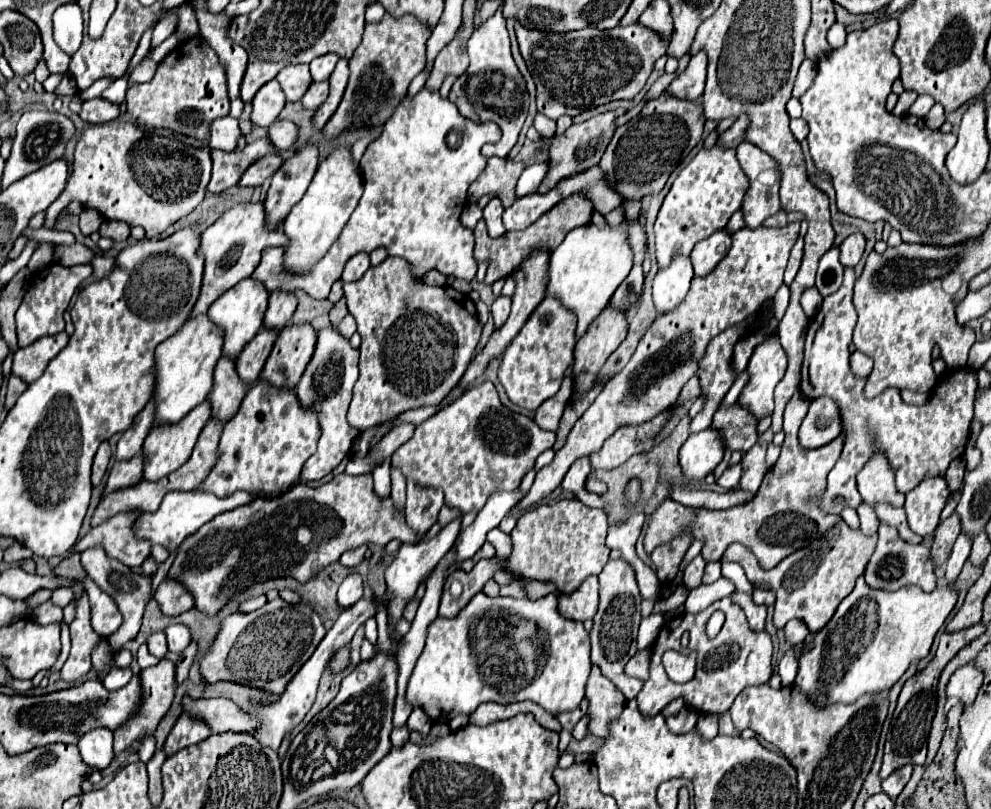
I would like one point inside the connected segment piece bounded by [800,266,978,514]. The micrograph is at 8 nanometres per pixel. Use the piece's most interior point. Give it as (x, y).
(920, 441)

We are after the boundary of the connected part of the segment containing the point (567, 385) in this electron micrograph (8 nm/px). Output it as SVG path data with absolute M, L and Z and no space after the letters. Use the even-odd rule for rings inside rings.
M568 374L568 376L562 380L560 390L558 390L552 398L544 400L544 402L540 404L540 408L536 410L536 416L534 416L536 424L538 424L540 428L546 428L546 430L558 430L562 412L564 412L564 408L566 408L566 402L570 400L570 396L572 396L572 378L570 378L570 374Z

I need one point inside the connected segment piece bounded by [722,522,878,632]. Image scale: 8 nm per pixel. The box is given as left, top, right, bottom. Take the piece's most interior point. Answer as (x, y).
(809, 584)

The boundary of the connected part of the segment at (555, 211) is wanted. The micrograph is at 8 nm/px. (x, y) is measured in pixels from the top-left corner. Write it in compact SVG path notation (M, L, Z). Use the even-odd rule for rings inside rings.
M574 194L564 198L562 202L558 202L552 210L544 212L532 226L528 226L522 232L506 232L500 238L490 238L488 230L486 230L486 222L480 220L474 228L474 238L476 238L476 248L474 248L474 258L476 260L484 260L488 262L488 270L486 270L486 284L494 284L500 278L510 276L520 262L524 262L536 248L544 248L546 252L552 252L554 248L560 246L560 242L564 240L564 236L574 230L576 226L584 226L590 224L592 220L592 212L594 212L594 204L590 198L586 198L584 194Z

